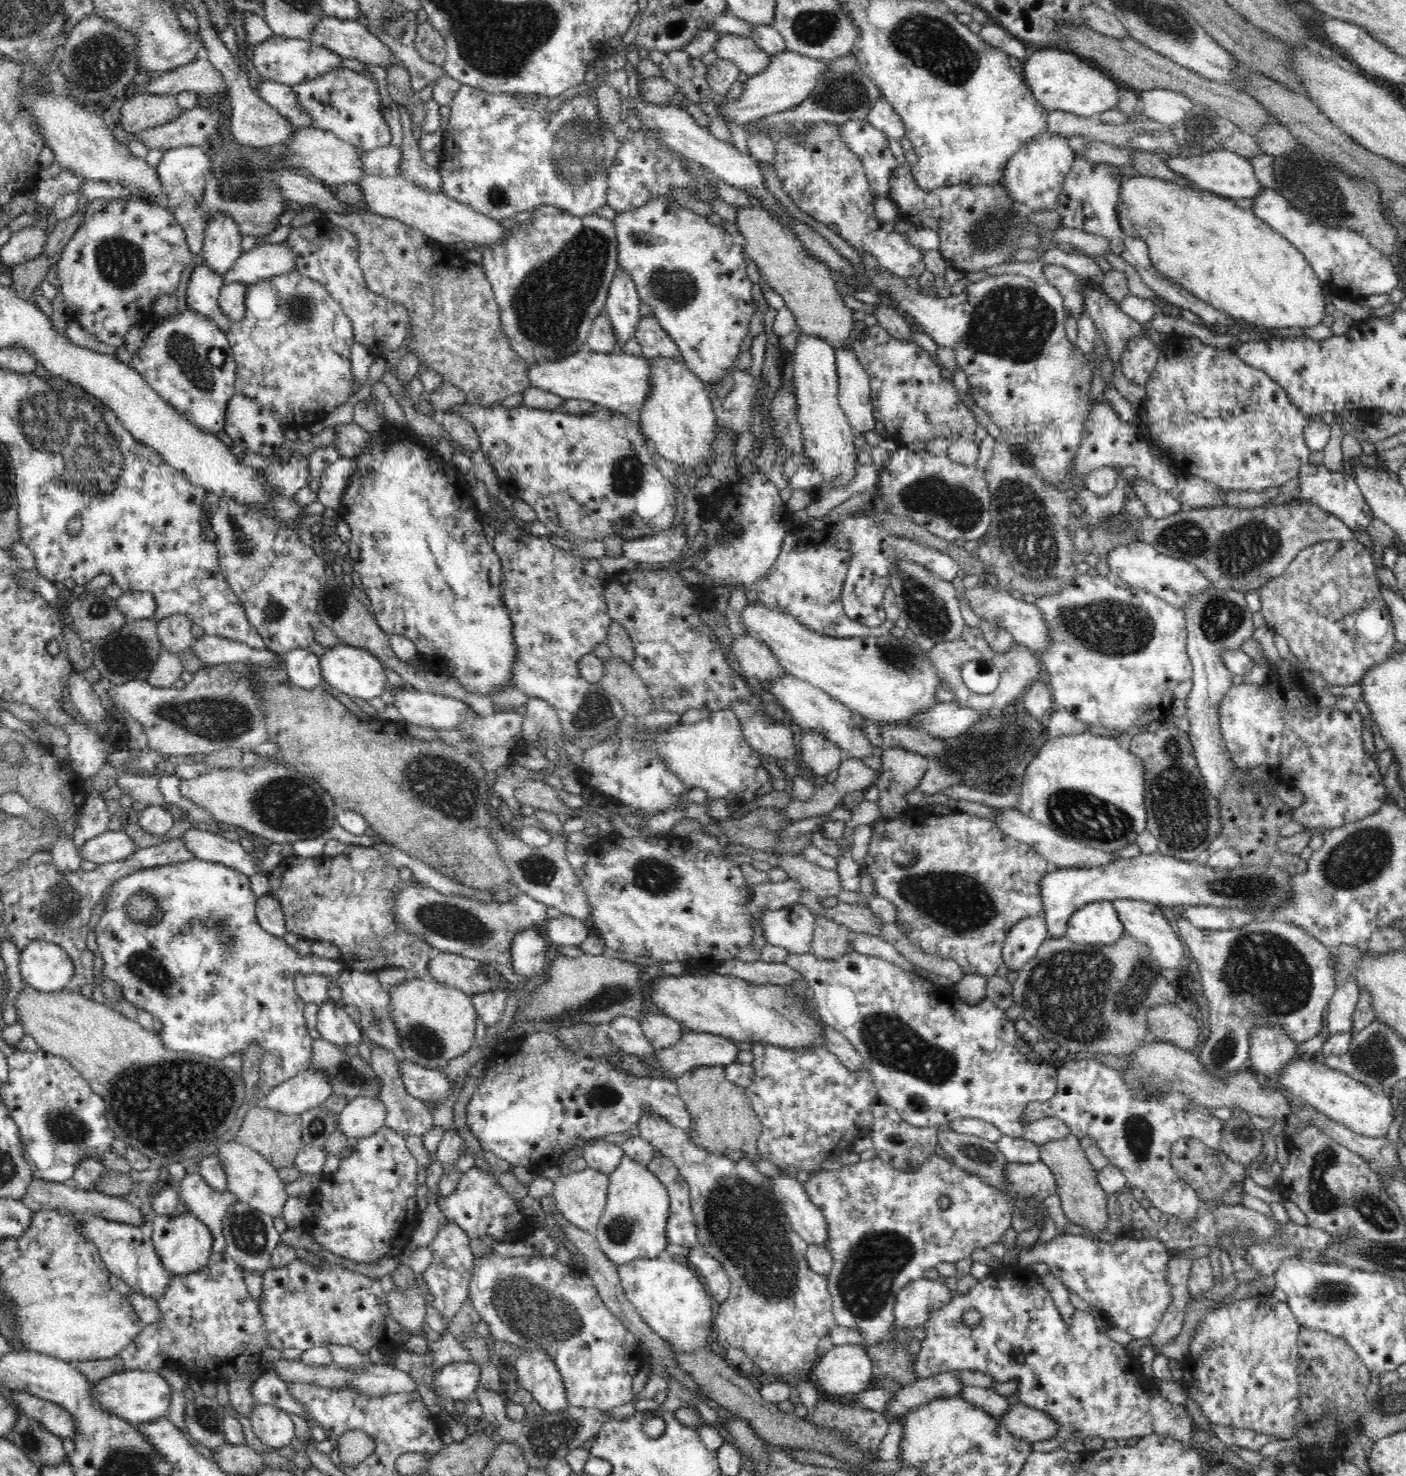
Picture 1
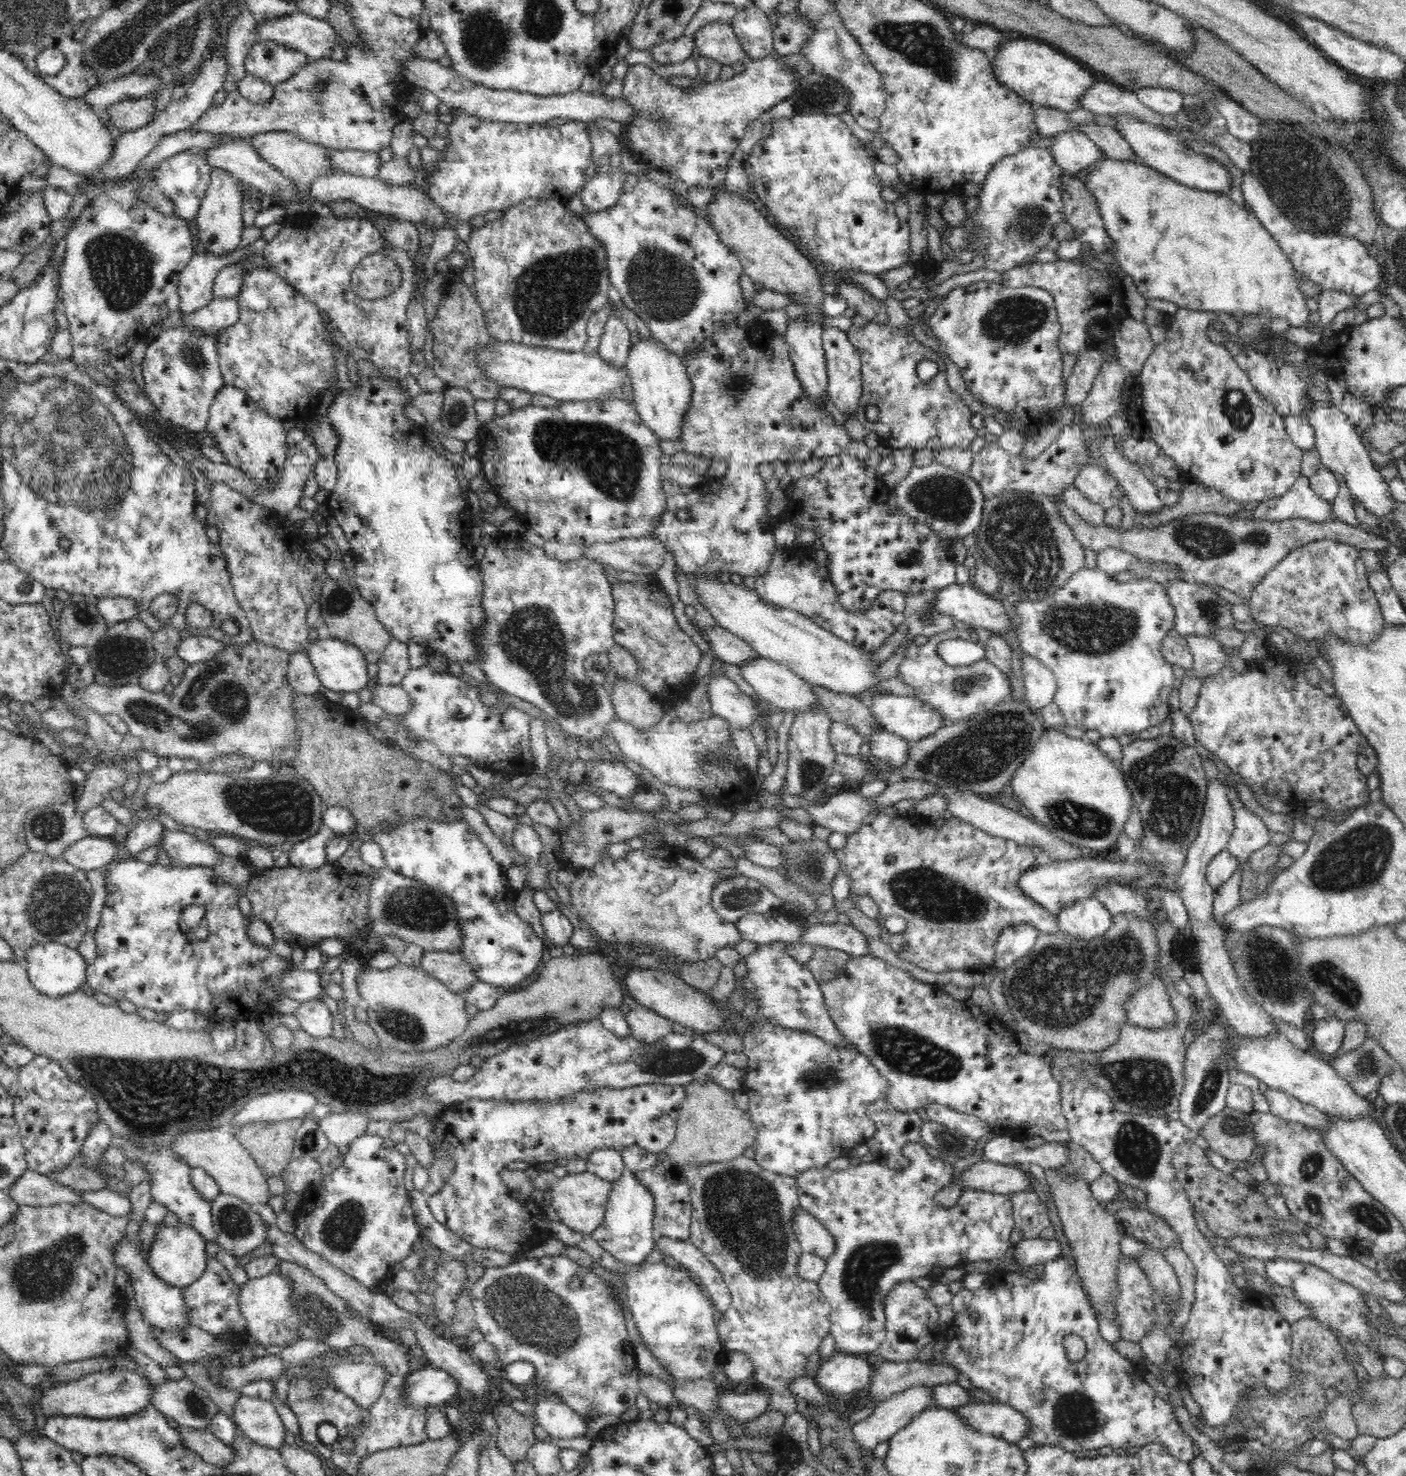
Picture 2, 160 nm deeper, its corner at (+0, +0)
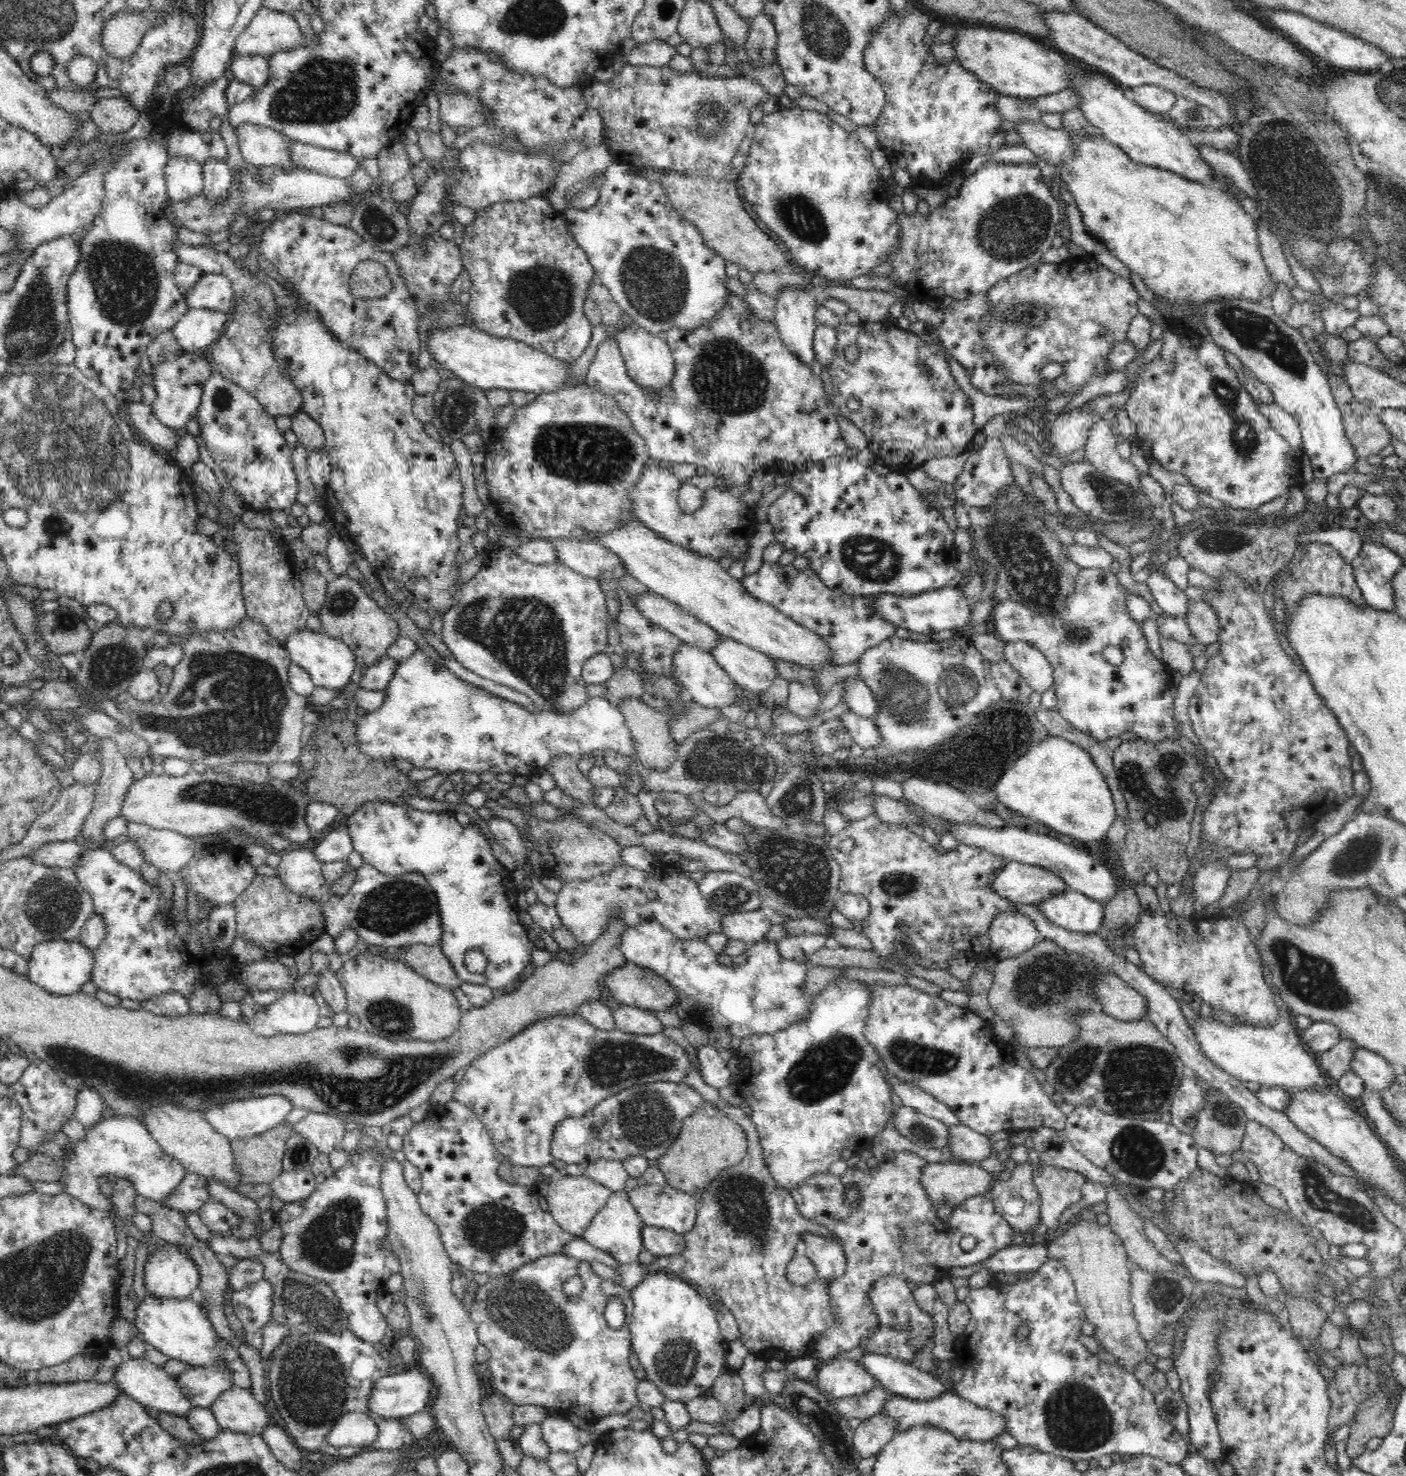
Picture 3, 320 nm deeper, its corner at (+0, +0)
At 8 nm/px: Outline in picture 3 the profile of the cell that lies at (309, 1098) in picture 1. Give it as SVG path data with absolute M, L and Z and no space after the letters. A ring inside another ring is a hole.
M269 1095L262 1098L228 1102L228 1104L216 1104L216 1106L200 1113L220 1134L234 1141L236 1138L248 1138L248 1136L262 1134L284 1123L286 1116L292 1109L294 1109L294 1105L284 1097Z

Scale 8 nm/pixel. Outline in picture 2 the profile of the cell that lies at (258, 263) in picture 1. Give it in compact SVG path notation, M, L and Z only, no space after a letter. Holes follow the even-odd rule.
M242 262L231 263L218 271L214 280L213 299L235 298L244 286L244 275L250 269L256 269L254 263Z

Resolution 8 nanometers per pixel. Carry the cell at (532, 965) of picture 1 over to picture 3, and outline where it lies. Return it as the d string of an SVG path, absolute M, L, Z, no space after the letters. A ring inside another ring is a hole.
M381 800L365 802L361 809L347 817L346 824L353 850L362 856L363 864L371 864L382 874L402 876L416 873L428 881L436 893L442 923L439 948L450 959L456 975L463 982L504 989L531 963L535 946L527 926L518 921L517 896L520 889L514 885L511 872L494 857L494 850L478 824L470 822L462 826L452 810L420 811L407 804L396 805Z

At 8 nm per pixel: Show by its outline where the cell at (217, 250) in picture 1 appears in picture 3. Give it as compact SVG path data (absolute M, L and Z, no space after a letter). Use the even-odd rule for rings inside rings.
M210 157L202 165L204 195L214 203L220 204L229 195L233 174L226 161Z

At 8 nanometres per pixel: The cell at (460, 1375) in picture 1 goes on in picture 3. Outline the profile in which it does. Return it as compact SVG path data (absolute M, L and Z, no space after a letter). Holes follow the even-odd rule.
M408 1367L402 1373L378 1379L367 1398L367 1407L384 1418L402 1419L422 1412L430 1401L433 1384L425 1372Z

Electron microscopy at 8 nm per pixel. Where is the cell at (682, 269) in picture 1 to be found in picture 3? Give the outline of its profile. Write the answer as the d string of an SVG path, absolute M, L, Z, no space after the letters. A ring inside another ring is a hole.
M616 162L608 166L603 175L605 178L604 184L599 188L599 197L594 203L594 206L586 210L568 206L566 210L562 212L571 237L582 250L585 250L586 256L591 261L596 280L610 291L614 302L623 312L630 316L634 324L654 335L662 336L672 327L695 329L703 322L709 321L719 310L722 310L730 294L730 290L726 287L726 281L728 279L725 271L726 265L724 264L726 260L718 256L709 246L706 246L702 235L699 233L699 230L695 228L694 223L684 218L682 213L678 212L674 206L672 206L667 194L656 181L640 177L630 171L629 165Z

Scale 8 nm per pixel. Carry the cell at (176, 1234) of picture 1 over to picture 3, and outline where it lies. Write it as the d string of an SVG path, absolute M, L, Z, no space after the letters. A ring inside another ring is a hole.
M166 1244L145 1262L144 1284L154 1298L188 1298L200 1284L200 1277L187 1248Z

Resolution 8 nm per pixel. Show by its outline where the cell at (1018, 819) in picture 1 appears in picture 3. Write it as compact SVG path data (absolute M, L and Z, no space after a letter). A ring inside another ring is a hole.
M910 777L901 782L902 792L905 800L924 808L926 812L940 816L951 823L964 823L986 825L988 827L1006 827L1004 820L996 815L995 812L984 810L969 799L968 794L944 783L937 783L926 780L926 778Z

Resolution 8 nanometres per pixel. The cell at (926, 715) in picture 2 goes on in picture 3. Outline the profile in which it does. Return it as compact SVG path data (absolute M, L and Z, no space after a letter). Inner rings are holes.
M848 677L844 681L844 695L841 697L848 708L858 716L872 719L877 715L879 704L873 690L859 677Z

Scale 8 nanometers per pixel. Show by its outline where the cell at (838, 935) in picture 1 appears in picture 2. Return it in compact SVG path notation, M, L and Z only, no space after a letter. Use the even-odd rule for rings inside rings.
M814 946L814 957L807 963L811 974L818 982L835 980L852 959L852 955L835 948Z

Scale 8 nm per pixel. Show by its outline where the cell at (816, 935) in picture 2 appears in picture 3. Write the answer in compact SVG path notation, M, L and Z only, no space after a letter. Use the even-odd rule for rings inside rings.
M803 934L784 937L777 942L777 949L782 959L808 963L810 954L830 946L830 940L821 934Z

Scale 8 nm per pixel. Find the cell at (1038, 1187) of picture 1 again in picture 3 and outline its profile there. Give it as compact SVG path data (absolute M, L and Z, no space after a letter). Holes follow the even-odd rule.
M936 1161L922 1167L919 1181L933 1204L950 1204L954 1210L970 1197L990 1195L996 1182L990 1173L978 1165Z

